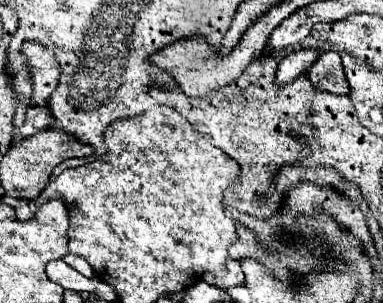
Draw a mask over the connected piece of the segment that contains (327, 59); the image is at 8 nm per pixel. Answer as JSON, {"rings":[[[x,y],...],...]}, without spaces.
{"rings":[[[322,52],[314,66],[308,70],[308,80],[312,80],[312,86],[316,90],[324,90],[330,94],[350,92],[338,52]]]}

